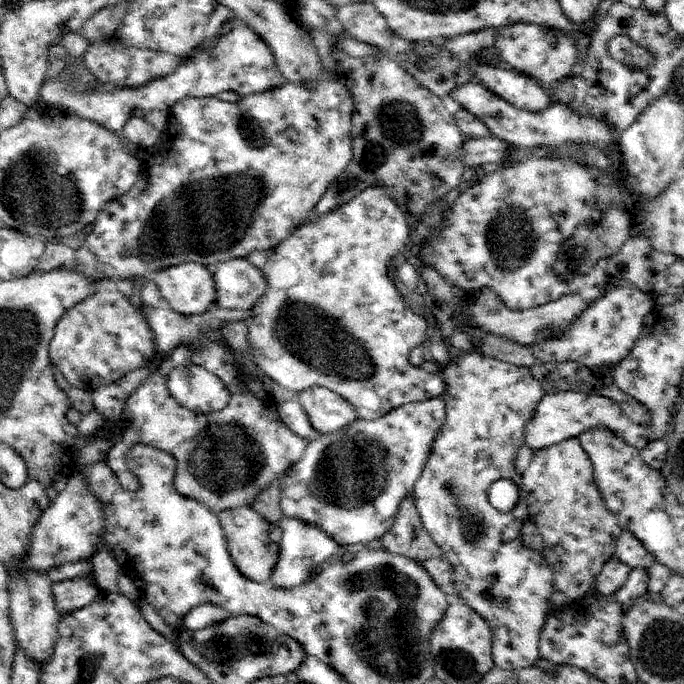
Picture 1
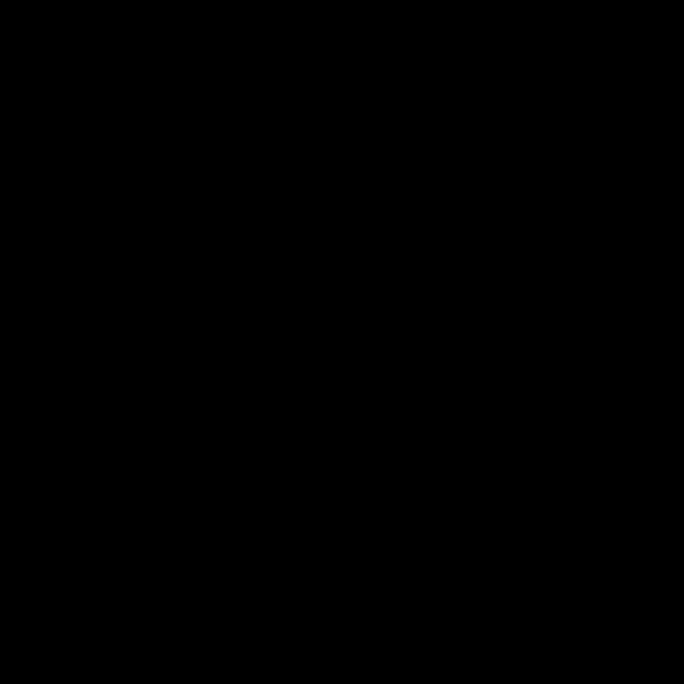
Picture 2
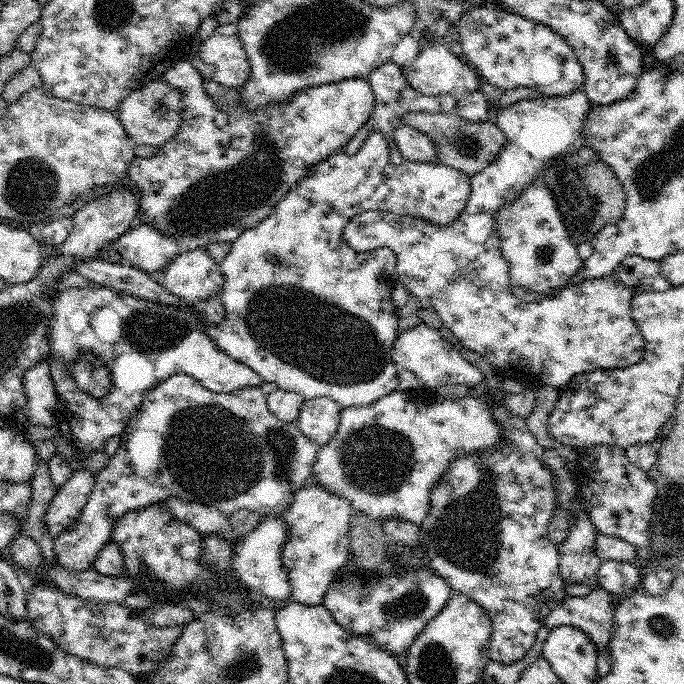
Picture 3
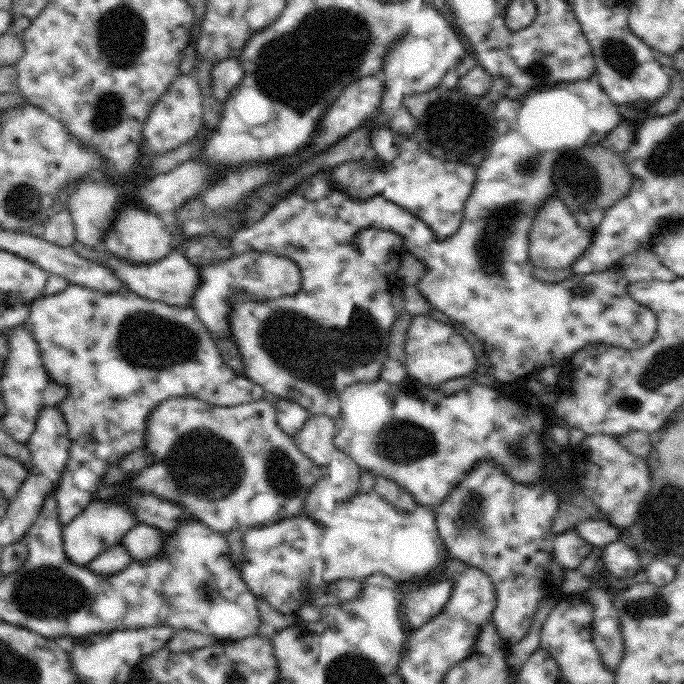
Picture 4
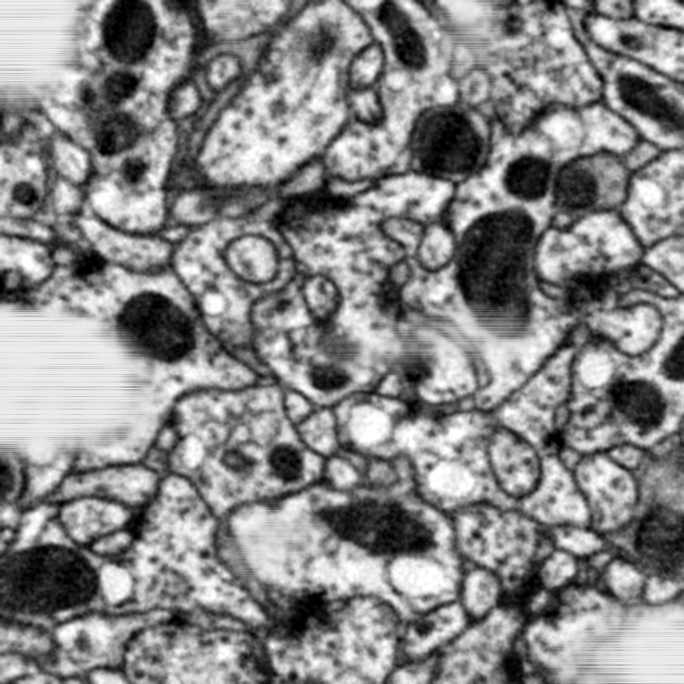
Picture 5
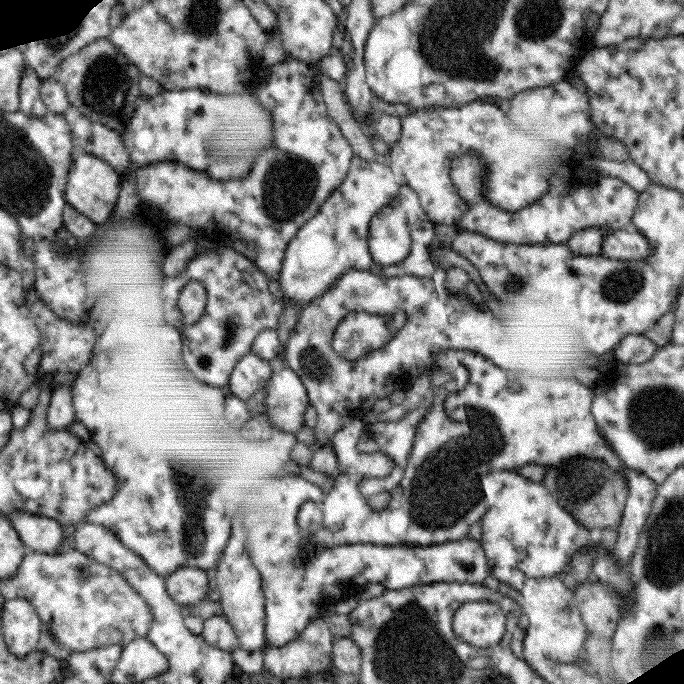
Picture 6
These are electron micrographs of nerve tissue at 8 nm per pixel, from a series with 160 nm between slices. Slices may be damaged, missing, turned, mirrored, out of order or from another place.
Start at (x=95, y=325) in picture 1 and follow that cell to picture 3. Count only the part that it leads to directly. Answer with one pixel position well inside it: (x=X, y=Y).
(x=90, y=371)

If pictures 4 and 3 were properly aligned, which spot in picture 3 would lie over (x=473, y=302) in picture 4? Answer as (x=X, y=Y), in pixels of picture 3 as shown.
(x=471, y=316)

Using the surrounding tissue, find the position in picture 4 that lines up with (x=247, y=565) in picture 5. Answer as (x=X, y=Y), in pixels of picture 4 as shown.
(x=245, y=579)

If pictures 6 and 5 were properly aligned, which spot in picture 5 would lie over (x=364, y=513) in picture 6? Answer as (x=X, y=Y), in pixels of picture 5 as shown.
(x=493, y=385)

